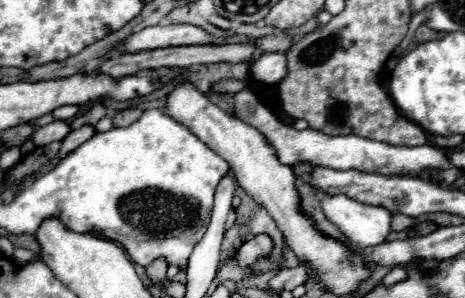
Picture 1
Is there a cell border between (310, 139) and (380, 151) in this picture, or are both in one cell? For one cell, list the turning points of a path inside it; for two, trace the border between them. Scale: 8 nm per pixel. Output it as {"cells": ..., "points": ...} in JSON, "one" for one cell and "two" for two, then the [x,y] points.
{"cells":"one","points":[[370,148]]}

